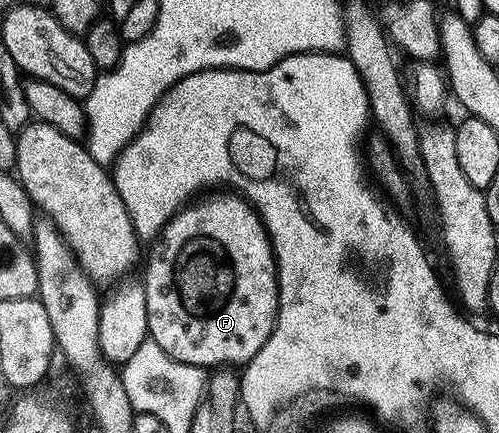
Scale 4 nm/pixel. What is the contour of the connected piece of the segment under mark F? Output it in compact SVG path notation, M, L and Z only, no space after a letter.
M216 191L201 196L164 224L158 243L151 249L152 254L142 276L151 341L166 355L184 364L243 367L252 361L254 355L262 351L266 339L270 339L280 306L272 240L268 238L255 209L232 191Z

